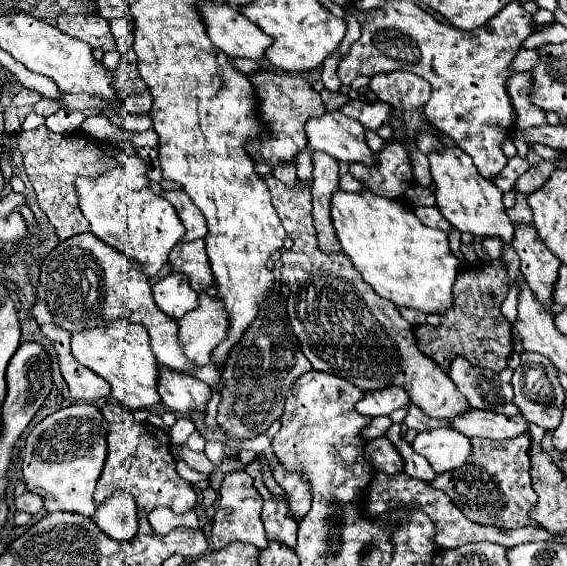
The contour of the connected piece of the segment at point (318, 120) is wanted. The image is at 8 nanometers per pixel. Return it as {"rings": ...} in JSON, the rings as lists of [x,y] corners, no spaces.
{"rings":[[[341,111],[309,117],[309,123],[305,123],[305,133],[309,149],[325,151],[337,161],[363,161],[365,165],[375,163],[375,155],[365,143],[365,129],[359,121],[349,119]]]}

